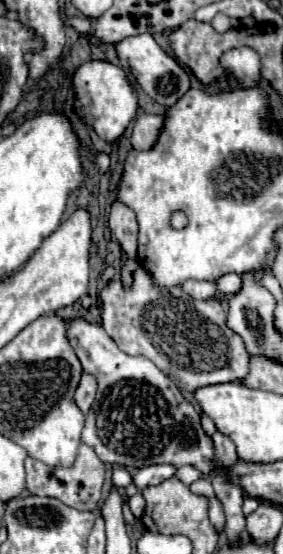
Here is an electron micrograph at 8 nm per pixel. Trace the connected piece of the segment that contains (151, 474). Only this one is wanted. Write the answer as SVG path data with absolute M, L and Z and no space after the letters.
M148 465L148 467L138 469L138 473L132 477L132 481L138 489L146 489L150 485L158 485L164 479L172 477L174 471L176 471L176 467L172 467L172 465Z

